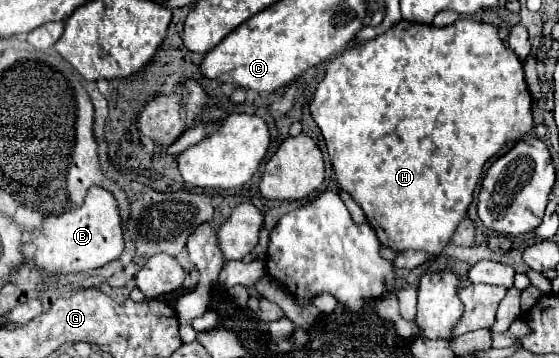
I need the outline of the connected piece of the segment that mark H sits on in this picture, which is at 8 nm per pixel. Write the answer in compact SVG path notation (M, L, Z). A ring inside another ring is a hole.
M458 18L454 24L444 26L444 28L400 20L388 32L384 32L364 44L358 44L350 50L344 50L340 56L330 60L326 76L318 84L314 100L310 104L310 114L324 136L324 142L326 142L326 148L328 148L340 188L346 190L362 206L368 224L378 234L378 240L384 246L392 248L394 252L424 250L430 254L440 254L442 248L450 242L456 226L460 224L460 220L464 218L464 214L472 202L472 192L478 184L478 178L482 174L486 160L496 156L506 144L522 140L534 128L532 96L530 96L526 82L524 82L522 62L516 58L516 54L512 54L510 48L506 48L502 44L496 26L484 24L484 22L474 22L468 18Z

